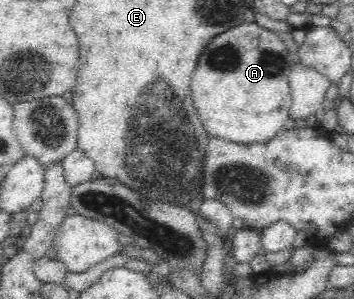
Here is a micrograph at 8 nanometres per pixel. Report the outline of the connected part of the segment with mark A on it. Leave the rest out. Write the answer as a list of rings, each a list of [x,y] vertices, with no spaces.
[[[255,22],[239,23],[222,31],[219,35],[213,35],[213,37],[209,39],[209,44],[206,44],[206,47],[201,49],[201,57],[198,58],[190,84],[194,107],[197,109],[197,114],[199,115],[199,119],[201,119],[201,123],[203,123],[205,129],[209,131],[209,135],[221,137],[223,140],[234,141],[235,143],[265,143],[265,141],[271,140],[279,131],[282,131],[285,121],[288,120],[290,116],[292,92],[290,84],[288,83],[288,76],[296,61],[297,57],[289,52],[289,49],[285,47],[284,42],[275,32],[259,26]]]

